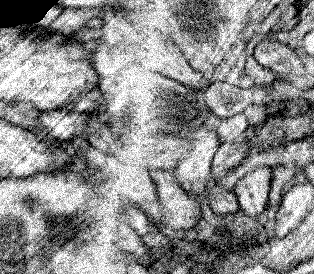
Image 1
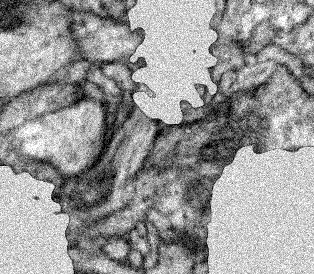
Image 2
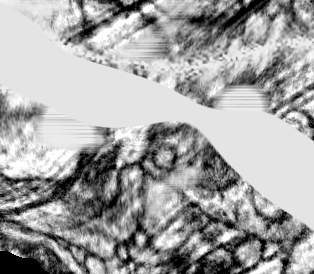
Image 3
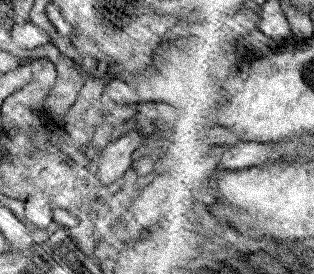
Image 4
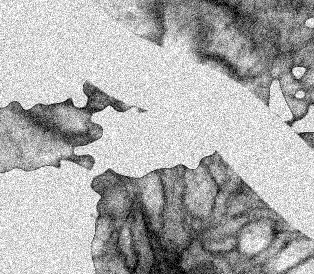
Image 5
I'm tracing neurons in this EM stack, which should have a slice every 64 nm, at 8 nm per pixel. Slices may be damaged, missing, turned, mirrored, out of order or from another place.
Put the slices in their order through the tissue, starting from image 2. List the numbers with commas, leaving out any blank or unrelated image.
2, 3, 4, 5, 1

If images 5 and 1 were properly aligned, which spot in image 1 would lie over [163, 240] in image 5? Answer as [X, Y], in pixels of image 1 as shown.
[173, 220]

